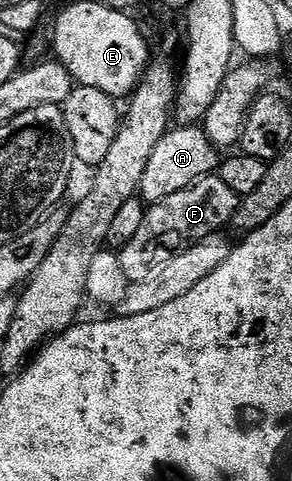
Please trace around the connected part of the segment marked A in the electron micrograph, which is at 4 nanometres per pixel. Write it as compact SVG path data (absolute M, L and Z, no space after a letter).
M180 125L175 129L167 130L161 137L146 164L138 194L140 199L145 199L145 204L161 203L166 197L192 186L200 179L209 178L222 162L221 156L216 156L219 155L217 148L213 147L199 126Z

